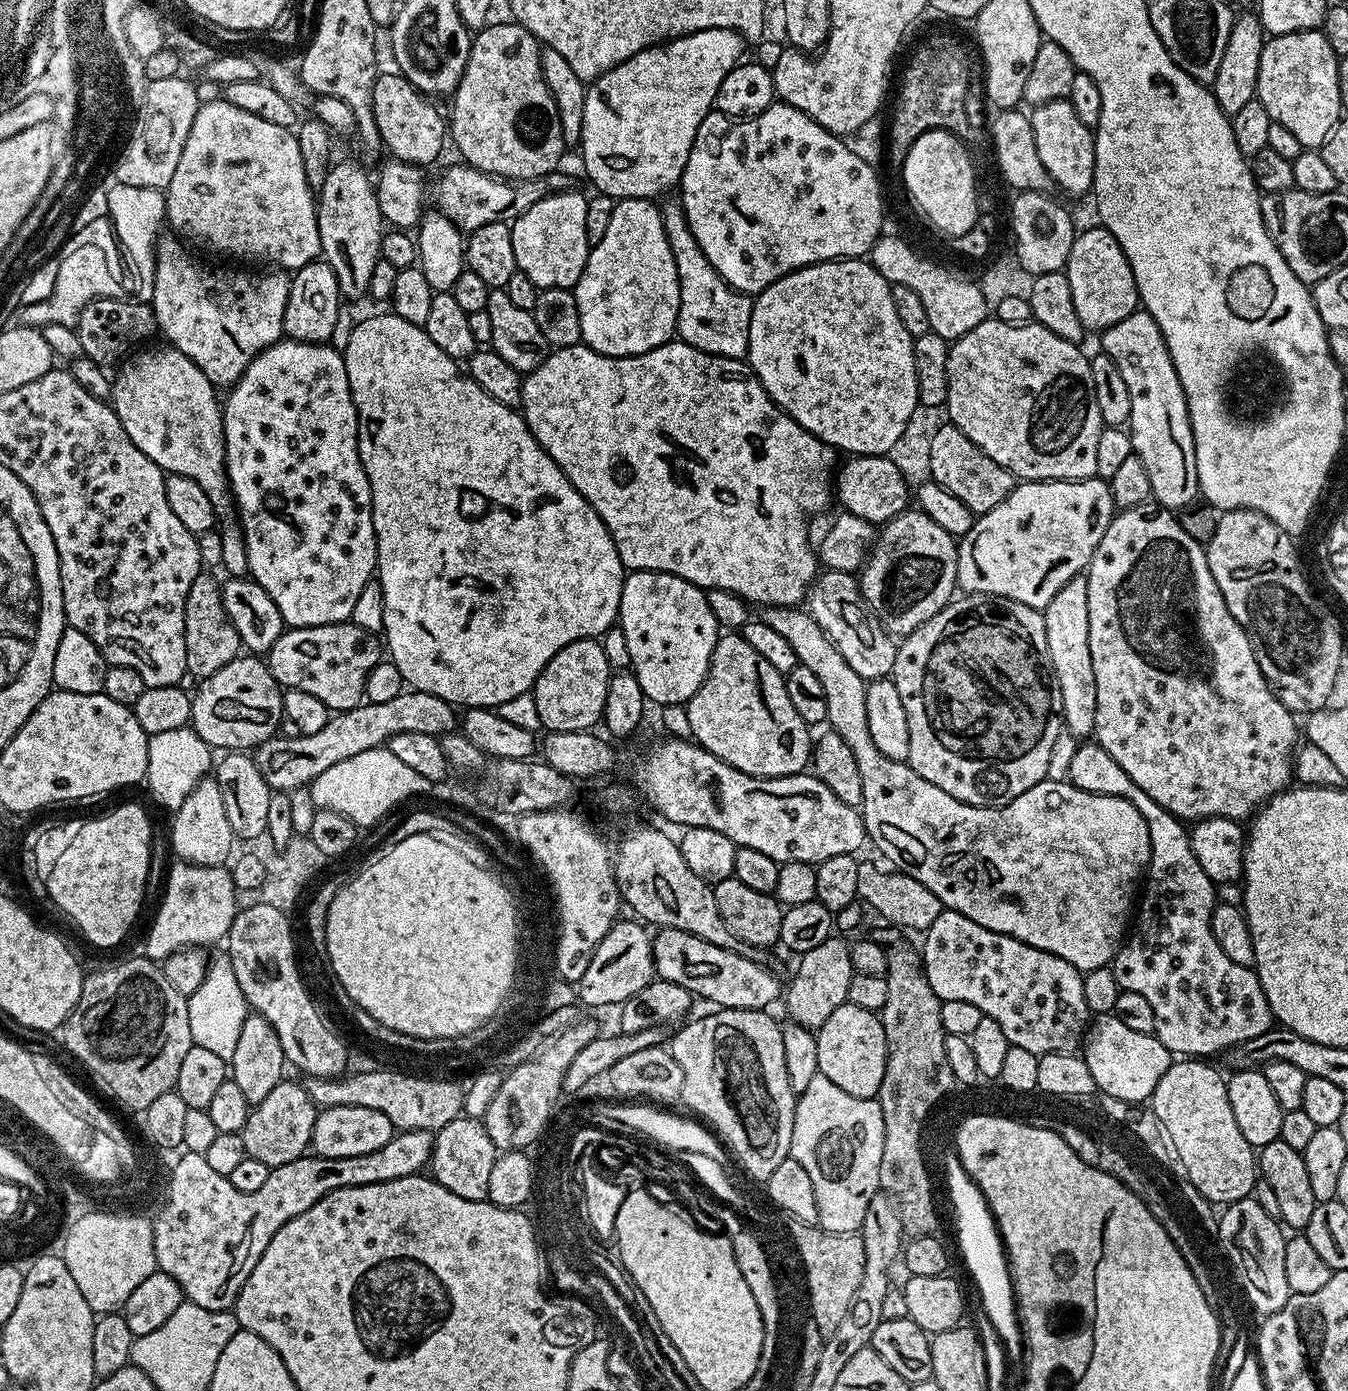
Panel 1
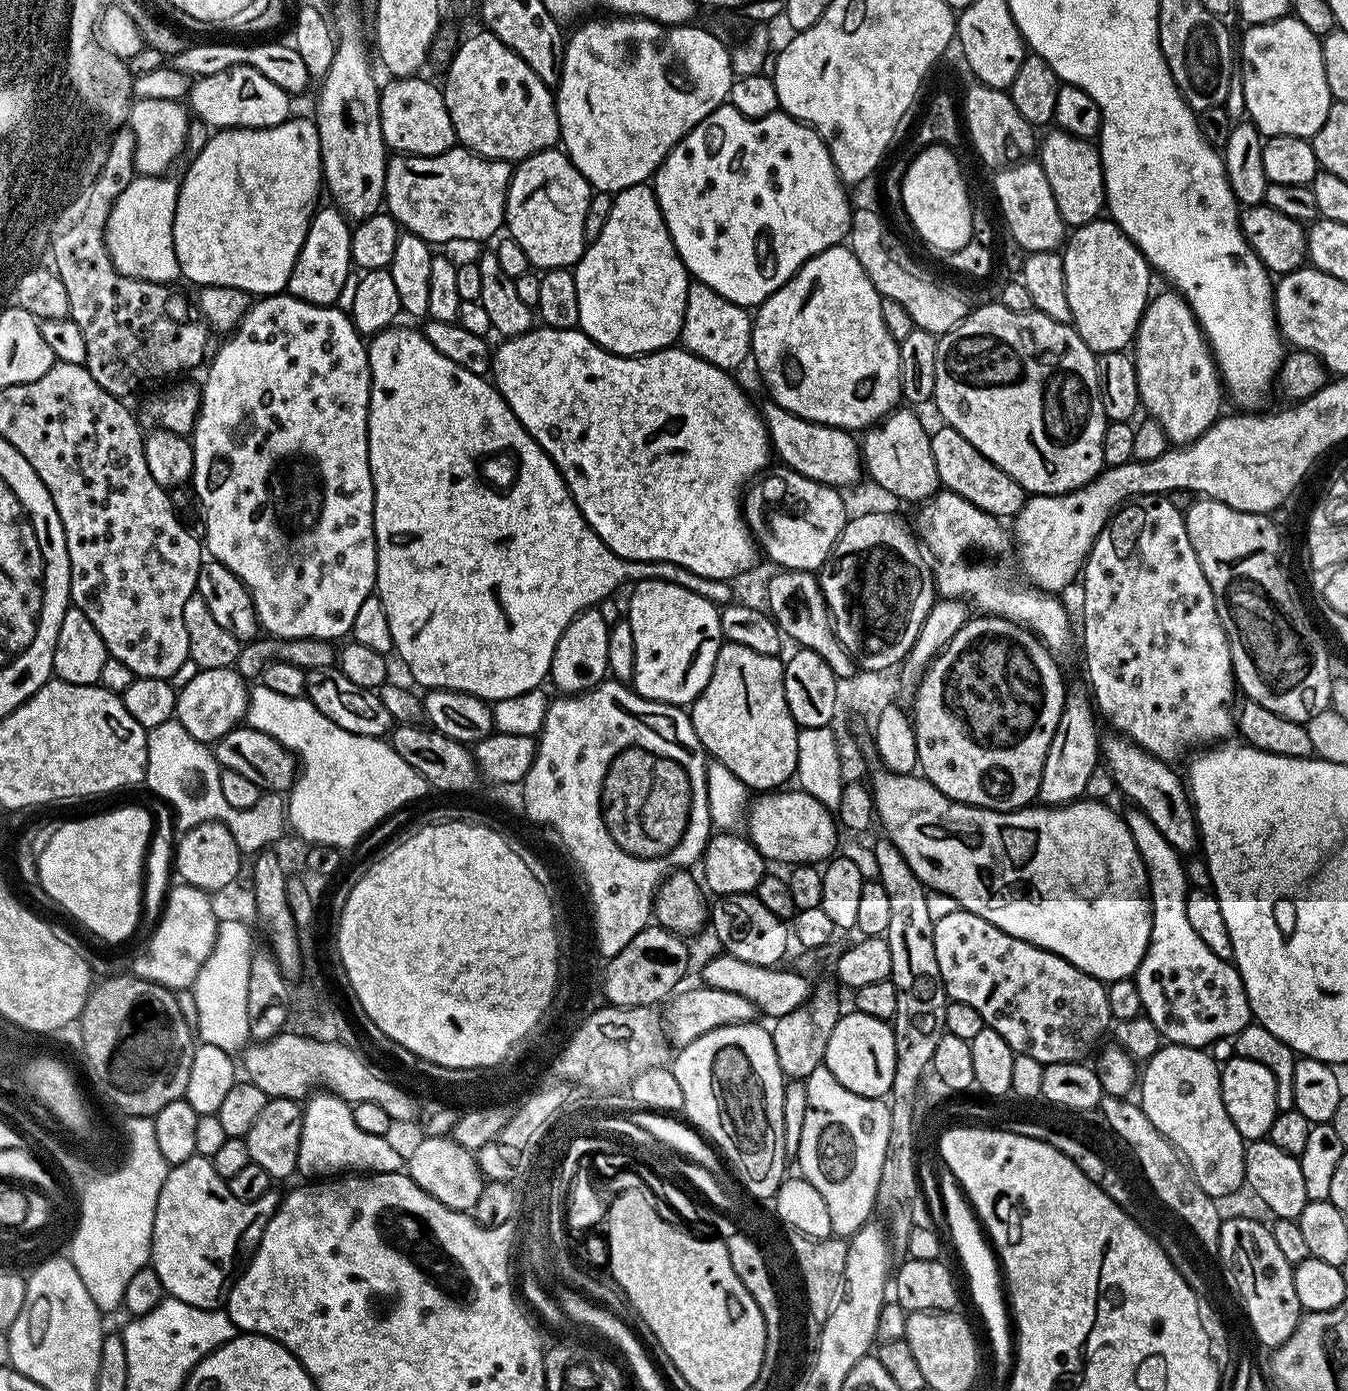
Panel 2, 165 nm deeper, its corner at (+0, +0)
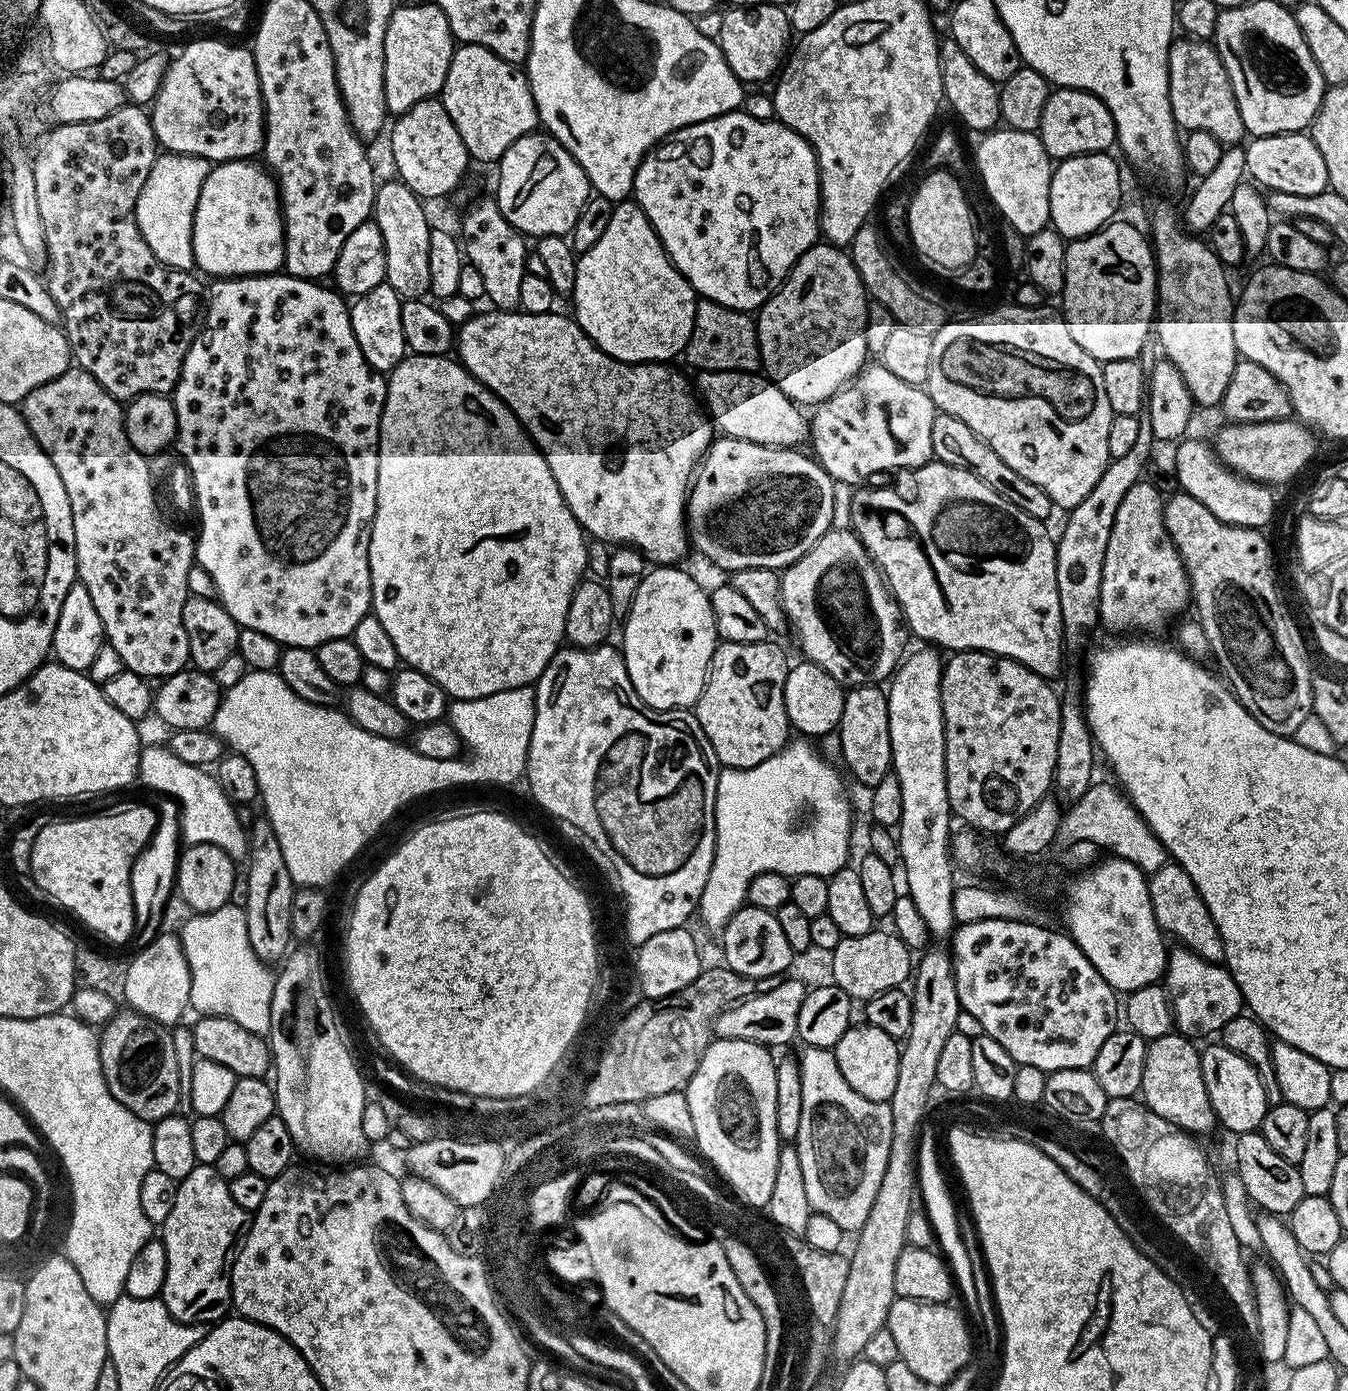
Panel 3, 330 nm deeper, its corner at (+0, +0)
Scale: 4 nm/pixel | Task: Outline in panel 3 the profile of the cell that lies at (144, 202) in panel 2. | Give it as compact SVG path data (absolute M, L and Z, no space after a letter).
M164 152L157 155L154 166L142 186L142 194L138 194L136 203L136 221L142 238L146 238L146 246L154 250L154 258L168 268L177 268L183 272L193 267L192 227L194 226L194 210L198 206L198 194L202 190L202 182L206 178L210 162L201 156L187 156L177 152Z

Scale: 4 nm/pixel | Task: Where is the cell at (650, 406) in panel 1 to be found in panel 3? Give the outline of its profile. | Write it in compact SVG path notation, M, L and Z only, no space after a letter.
M492 312L489 316L473 315L472 319L464 321L458 328L458 360L474 379L480 381L492 395L508 407L517 420L520 421L525 432L528 433L533 444L544 453L546 462L558 482L558 490L564 499L564 506L572 511L580 527L589 537L596 540L605 540L611 546L631 546L639 550L649 561L660 566L672 566L677 563L680 556L680 532L682 536L682 512L676 508L652 508L652 496L660 500L672 500L676 492L666 485L652 484L652 480L664 480L668 476L668 468L691 469L697 463L698 458L703 457L708 451L709 444L714 439L714 428L706 415L705 409L698 403L697 397L688 393L688 384L678 373L664 362L649 362L646 364L628 364L624 360L616 360L607 356L601 348L592 343L592 339L586 335L579 324L571 315L559 316L552 312Z

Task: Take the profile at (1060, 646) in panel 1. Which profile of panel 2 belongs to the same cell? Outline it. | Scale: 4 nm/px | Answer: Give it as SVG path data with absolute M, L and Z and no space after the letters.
M1069 691L1064 697L1062 718L1058 722L1058 730L1054 730L1054 738L1050 742L1050 750L1046 754L1046 762L1042 766L1042 782L1038 800L1044 806L1072 804L1085 795L1088 783L1096 772L1096 763L1101 763L1101 733L1096 732L1098 712L1090 699L1089 693Z

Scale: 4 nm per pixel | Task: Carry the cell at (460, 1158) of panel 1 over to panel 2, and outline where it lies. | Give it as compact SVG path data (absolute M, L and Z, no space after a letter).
M451 1135L423 1137L415 1147L414 1154L406 1160L406 1172L415 1184L426 1190L426 1194L438 1198L442 1206L450 1206L450 1210L466 1213L471 1213L476 1207L486 1183L477 1157L469 1149L458 1146Z

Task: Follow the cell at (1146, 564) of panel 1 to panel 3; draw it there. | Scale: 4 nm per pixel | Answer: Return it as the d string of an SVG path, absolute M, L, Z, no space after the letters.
M1139 482L1127 490L1118 506L1117 517L1114 518L1110 540L1107 543L1105 562L1101 574L1101 596L1099 623L1112 632L1128 632L1124 634L1152 634L1156 632L1175 612L1189 607L1192 586L1188 583L1188 572L1180 557L1180 552L1168 537L1164 525L1165 497L1152 484Z

